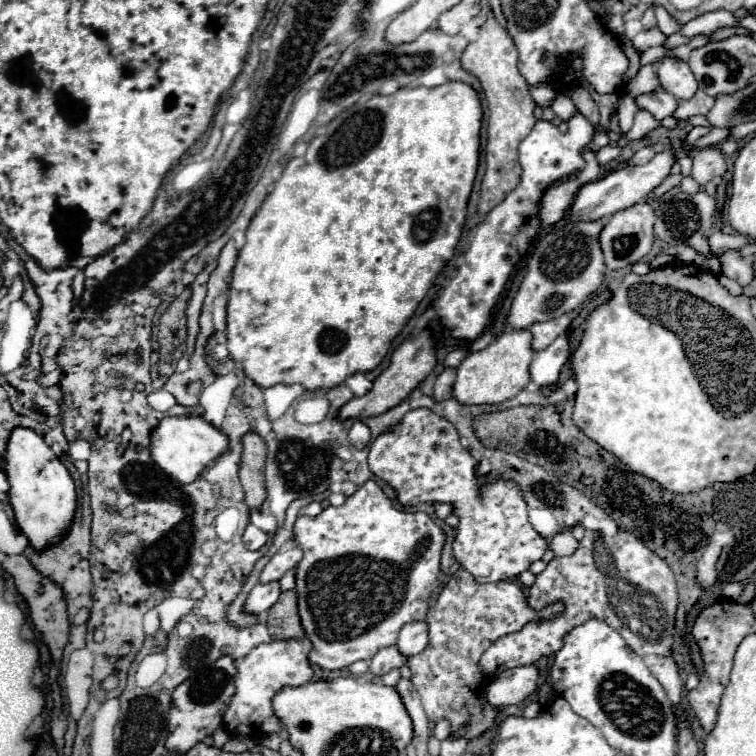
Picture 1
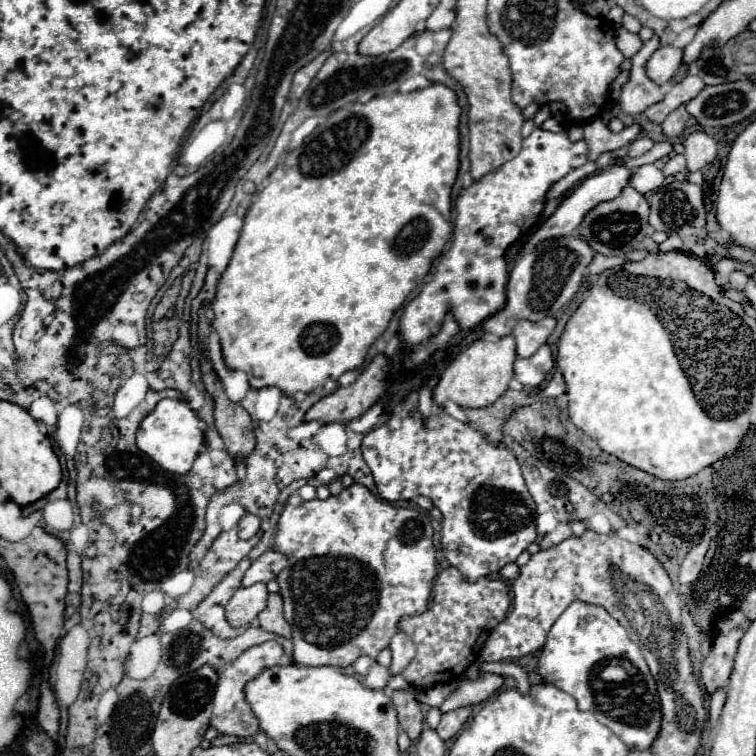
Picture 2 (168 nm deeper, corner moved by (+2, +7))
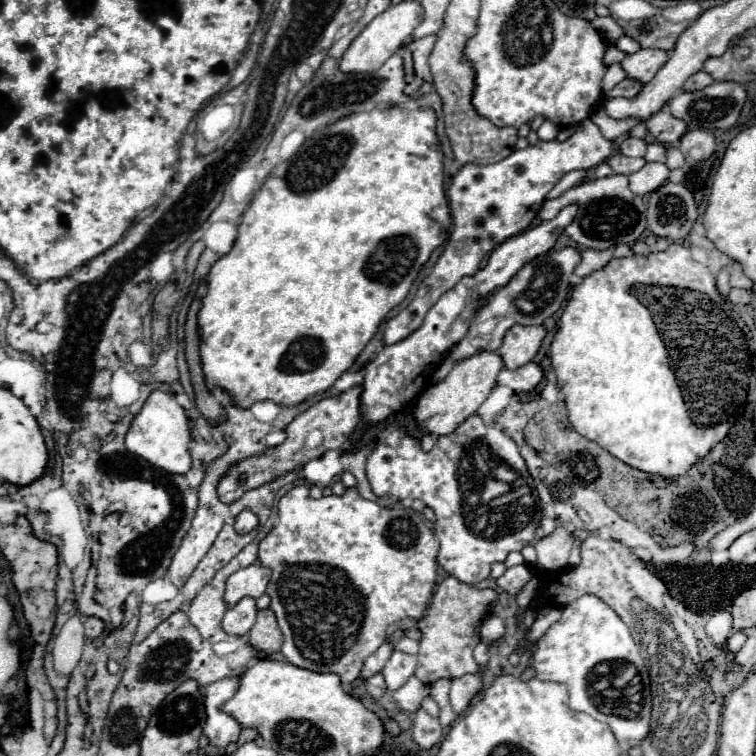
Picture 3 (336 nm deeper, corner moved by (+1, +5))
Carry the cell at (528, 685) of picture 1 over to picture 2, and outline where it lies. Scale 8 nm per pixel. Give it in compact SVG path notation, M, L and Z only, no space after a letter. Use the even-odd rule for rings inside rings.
M483 673L477 681L467 681L465 677L459 677L459 689L449 699L445 699L445 703L439 709L441 713L449 713L463 705L483 703L493 693L497 693L503 687L503 683L505 683L505 677L497 673Z

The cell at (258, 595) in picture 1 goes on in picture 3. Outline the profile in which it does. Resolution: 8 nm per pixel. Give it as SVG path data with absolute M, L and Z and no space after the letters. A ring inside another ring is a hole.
M242 599L232 609L226 611L226 615L222 619L222 629L228 635L246 635L250 631L250 627L254 625L256 613L258 613L256 601L254 599Z

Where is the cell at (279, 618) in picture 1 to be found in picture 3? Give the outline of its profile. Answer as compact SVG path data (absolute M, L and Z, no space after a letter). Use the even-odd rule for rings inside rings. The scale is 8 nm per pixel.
M270 609L258 611L258 619L248 633L248 641L254 651L264 653L264 655L272 655L272 653L280 651L282 631L280 631L280 627L274 619L274 613Z

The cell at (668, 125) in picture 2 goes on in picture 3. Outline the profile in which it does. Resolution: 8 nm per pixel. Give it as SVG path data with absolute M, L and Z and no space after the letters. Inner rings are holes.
M668 109L654 113L646 121L646 127L648 127L650 135L662 145L674 145L686 133L686 123L682 123L682 119L672 117Z

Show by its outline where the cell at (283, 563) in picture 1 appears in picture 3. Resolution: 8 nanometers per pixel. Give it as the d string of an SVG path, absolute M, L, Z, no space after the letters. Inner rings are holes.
M254 563L250 567L232 573L226 579L226 591L224 591L226 605L234 607L244 597L258 599L260 595L264 595L268 581L270 581L270 569L262 567L260 563Z

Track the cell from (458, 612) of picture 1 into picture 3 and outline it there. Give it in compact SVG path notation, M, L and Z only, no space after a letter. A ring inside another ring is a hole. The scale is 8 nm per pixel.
M446 577L440 585L436 585L426 615L416 623L422 629L422 639L418 651L418 667L414 675L422 683L430 685L442 677L456 679L466 673L480 673L480 667L474 661L472 651L480 641L480 621L492 611L496 599L498 595L494 589L476 589L472 585L460 583L454 577Z

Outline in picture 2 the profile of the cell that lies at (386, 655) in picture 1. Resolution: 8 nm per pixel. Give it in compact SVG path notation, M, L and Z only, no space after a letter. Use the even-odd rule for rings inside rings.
M377 661L371 665L371 669L369 669L369 673L367 673L367 677L365 677L365 685L367 687L371 687L371 689L385 689L385 685L387 685L387 679L389 679L389 671L387 671L387 667L383 667L383 665L379 665Z

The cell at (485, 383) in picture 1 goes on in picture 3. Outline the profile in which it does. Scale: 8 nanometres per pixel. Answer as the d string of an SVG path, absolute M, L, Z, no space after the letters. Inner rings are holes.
M488 351L460 361L442 383L436 383L422 393L422 397L418 399L412 411L414 421L418 423L418 427L422 427L430 435L440 437L440 435L452 433L464 419L474 415L478 407L486 401L486 397L496 385L494 379L500 369L502 369L502 359L498 359L496 353L488 353Z

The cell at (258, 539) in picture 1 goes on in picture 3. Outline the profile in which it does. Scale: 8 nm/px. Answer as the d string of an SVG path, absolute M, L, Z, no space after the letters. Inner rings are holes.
M242 511L238 517L236 517L236 523L234 523L234 529L244 535L244 533L250 533L252 529L258 527L258 517L252 513L252 511Z

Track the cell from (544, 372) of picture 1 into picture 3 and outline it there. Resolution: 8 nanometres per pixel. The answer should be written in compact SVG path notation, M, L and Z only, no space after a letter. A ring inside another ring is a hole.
M530 361L530 363L526 363L524 367L520 367L516 371L502 369L498 373L496 385L506 385L512 391L518 393L518 391L532 391L538 385L540 379L542 379L542 369L534 361Z

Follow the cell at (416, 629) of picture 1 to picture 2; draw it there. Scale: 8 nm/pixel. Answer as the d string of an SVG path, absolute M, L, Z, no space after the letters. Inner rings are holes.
M399 631L393 641L391 641L391 653L393 653L393 661L391 661L391 667L389 667L389 673L391 675L397 675L397 673L403 673L403 669L411 663L411 659L415 657L415 645L413 641L403 633Z

